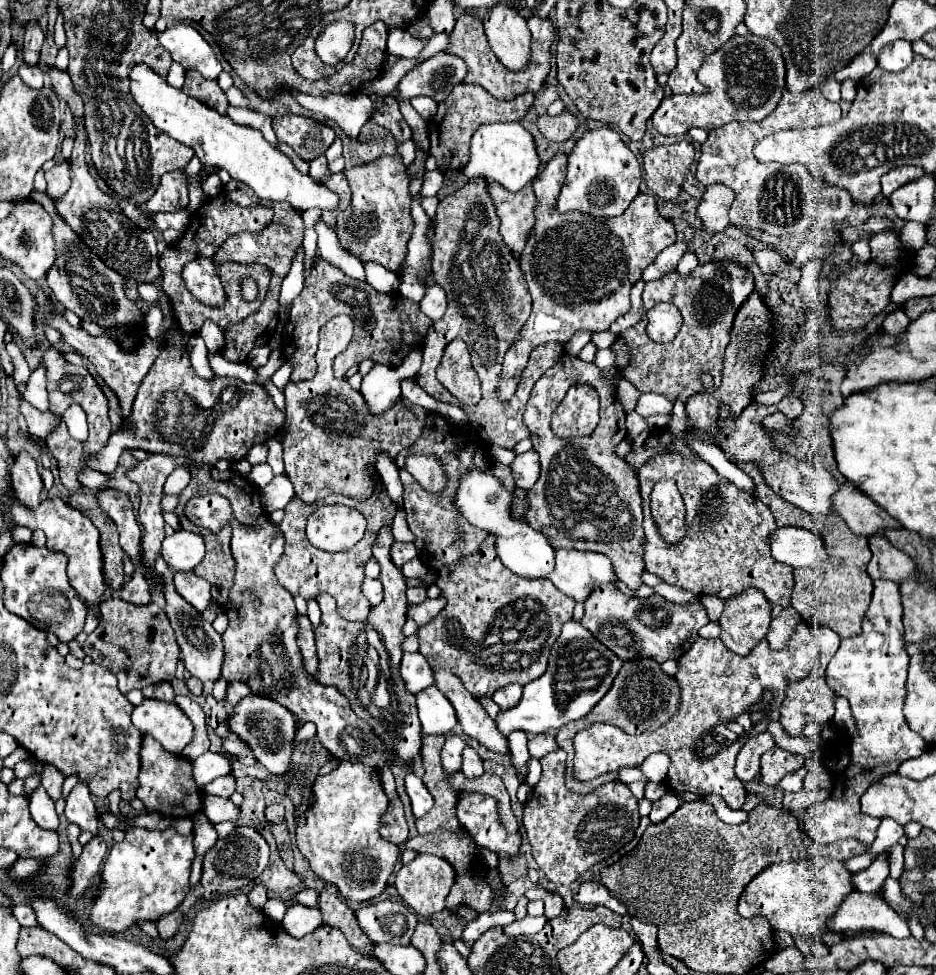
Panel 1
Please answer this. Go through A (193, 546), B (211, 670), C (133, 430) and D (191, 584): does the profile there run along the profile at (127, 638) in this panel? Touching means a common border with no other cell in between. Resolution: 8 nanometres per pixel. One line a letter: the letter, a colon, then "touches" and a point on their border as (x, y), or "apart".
A: apart
B: touches (174, 632)
C: apart
D: apart

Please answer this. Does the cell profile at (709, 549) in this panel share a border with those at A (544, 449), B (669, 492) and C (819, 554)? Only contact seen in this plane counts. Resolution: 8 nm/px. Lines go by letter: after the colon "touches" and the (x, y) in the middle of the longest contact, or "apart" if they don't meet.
A: touches (643, 522)
B: touches (684, 510)
C: touches (771, 551)

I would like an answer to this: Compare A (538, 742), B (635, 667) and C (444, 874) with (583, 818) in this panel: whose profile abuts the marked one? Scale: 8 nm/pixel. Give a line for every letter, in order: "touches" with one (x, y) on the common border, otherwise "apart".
A: touches (549, 752)
B: touches (572, 790)
C: apart

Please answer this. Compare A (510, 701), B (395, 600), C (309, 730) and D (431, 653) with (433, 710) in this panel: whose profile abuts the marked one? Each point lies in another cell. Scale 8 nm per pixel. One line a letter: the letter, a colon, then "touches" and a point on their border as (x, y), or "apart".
A: apart
B: touches (418, 715)
C: apart
D: apart

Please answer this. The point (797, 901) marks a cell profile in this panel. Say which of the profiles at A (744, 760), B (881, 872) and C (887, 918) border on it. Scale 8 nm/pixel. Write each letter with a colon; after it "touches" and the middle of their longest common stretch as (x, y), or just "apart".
A: apart
B: touches (852, 882)
C: touches (838, 910)

